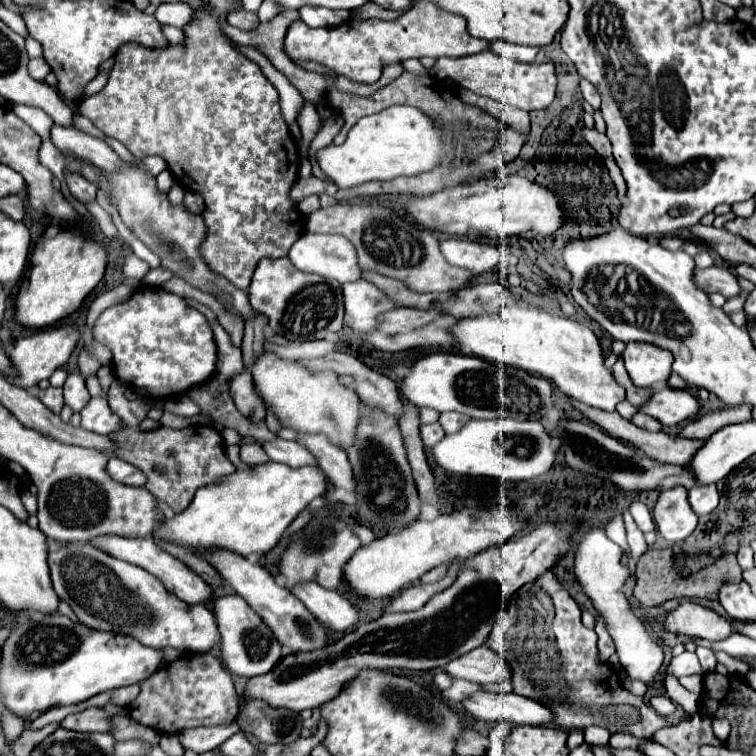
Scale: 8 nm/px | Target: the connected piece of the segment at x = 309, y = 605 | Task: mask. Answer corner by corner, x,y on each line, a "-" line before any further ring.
302,583
296,585
292,593
326,629
346,631
358,621
358,611
338,591
324,589
316,583

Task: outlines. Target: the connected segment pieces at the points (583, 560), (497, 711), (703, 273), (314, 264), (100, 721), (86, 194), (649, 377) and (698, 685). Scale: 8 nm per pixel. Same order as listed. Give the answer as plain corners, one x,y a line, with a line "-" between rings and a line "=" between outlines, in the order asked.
596,525
584,535
582,543
578,545
576,559
574,559
576,561
576,579
584,587
586,595
590,597
596,611
604,617
608,631
616,643
616,653
618,653
620,663
626,669
626,673
632,679
640,679
648,687
652,687
660,675
664,653
662,653
662,645
656,643
656,639
652,637
652,633
646,627
646,623
642,621
642,617
638,617
630,609
630,603
626,601
626,597
622,593
624,581
628,579
628,567
624,567
620,563
620,557
622,557
622,549
606,537
604,527
=
472,693
462,701
464,709
482,721
508,721
514,725
550,725
552,713
534,699
516,693
=
708,267
708,269
696,269
694,275
696,285
704,289
706,293
722,293
724,297
736,297
740,293
740,285
736,281
736,275
724,267
=
304,233
288,253
296,269
316,273
338,283
360,279
356,249
342,235
=
90,707
82,713
68,715
60,725
70,731
106,733
106,731
110,731
110,715
102,707
=
66,171
66,185
68,185
68,191
74,199
78,199
80,203
88,203
88,201
94,201
96,199
96,185
90,183
86,177
82,177
80,173
68,173
=
632,341
626,345
622,357
632,383
638,387
652,387
654,383
668,381
672,373
672,353
656,345
=
692,675
692,677
682,677
680,685
686,687
692,693
702,693
702,675

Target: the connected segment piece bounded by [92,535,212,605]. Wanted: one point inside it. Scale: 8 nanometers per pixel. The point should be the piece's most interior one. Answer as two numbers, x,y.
142,551

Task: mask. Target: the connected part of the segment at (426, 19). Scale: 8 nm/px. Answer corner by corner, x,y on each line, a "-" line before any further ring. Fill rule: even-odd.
418,1
412,9
402,13
394,21
346,21
340,27
330,29
312,29
302,19
294,21
288,27
284,49
288,57
296,63
300,61
316,61
338,75
344,75
358,83
378,81
384,65
400,63
410,57
464,57
472,53
480,53
488,49
490,43
484,39
476,39
466,31
466,19
460,15
452,15
430,1

